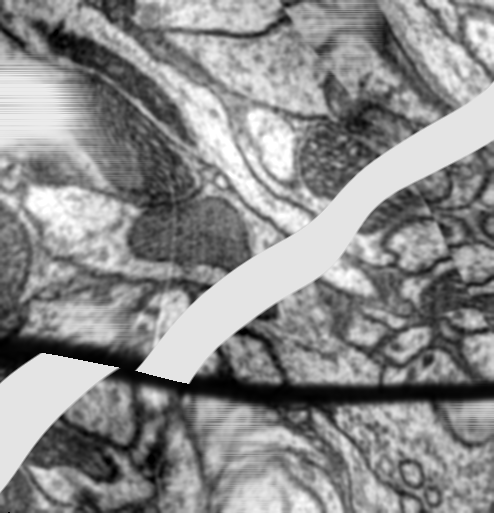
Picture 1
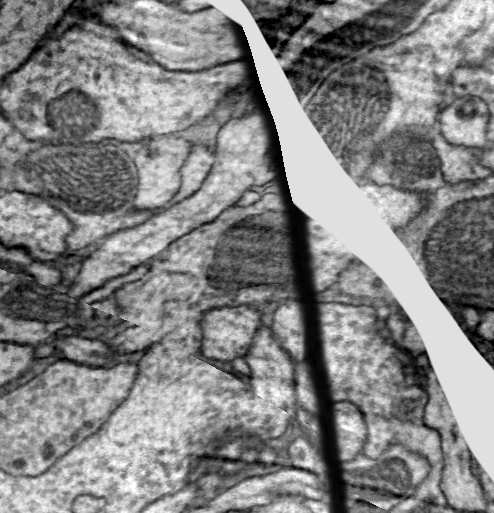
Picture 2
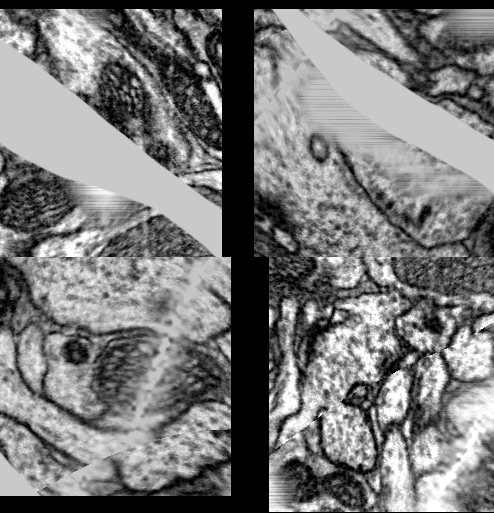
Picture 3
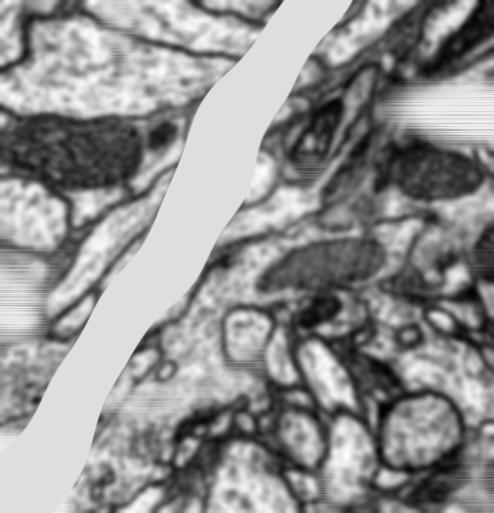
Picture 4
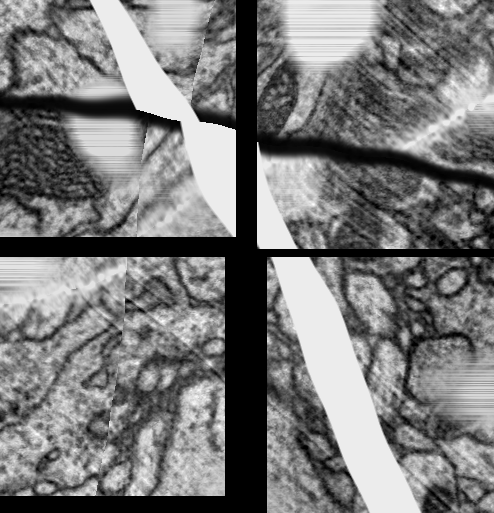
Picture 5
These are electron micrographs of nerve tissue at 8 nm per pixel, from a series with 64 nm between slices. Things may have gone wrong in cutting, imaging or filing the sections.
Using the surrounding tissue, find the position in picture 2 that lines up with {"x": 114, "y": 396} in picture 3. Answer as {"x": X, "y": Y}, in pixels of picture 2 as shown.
{"x": 118, "y": 200}

